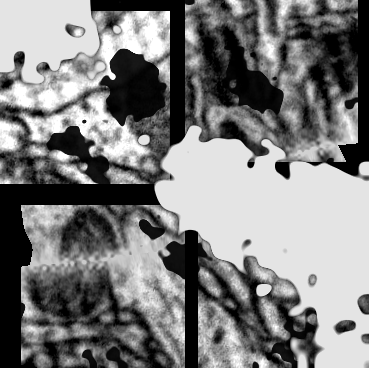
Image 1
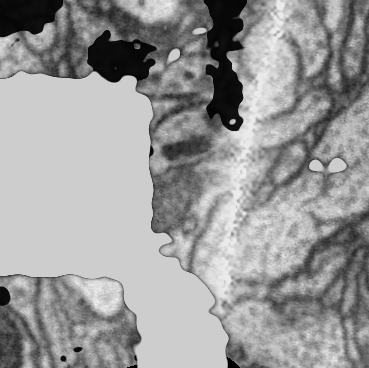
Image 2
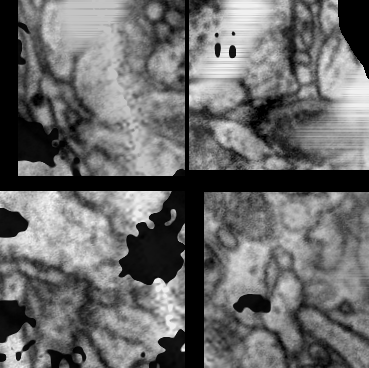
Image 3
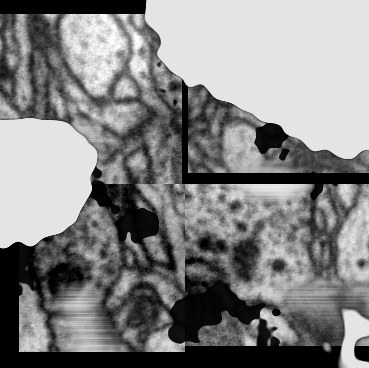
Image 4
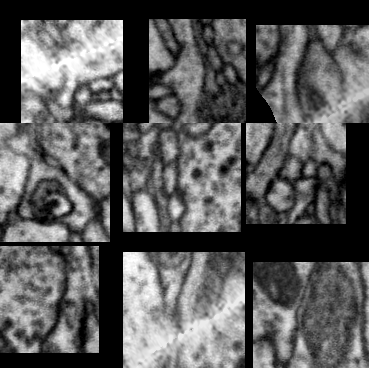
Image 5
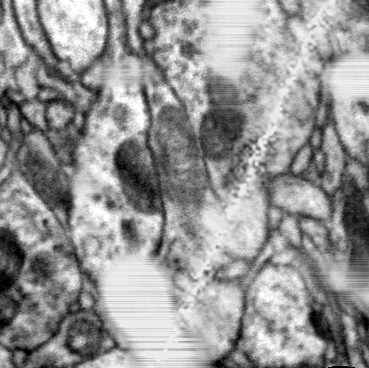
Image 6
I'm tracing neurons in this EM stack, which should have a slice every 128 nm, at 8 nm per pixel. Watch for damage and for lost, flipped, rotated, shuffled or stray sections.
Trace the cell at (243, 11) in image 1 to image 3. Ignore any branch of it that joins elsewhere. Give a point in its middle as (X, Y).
(336, 64)

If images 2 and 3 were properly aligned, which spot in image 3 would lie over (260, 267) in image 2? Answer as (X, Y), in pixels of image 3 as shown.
(142, 293)

